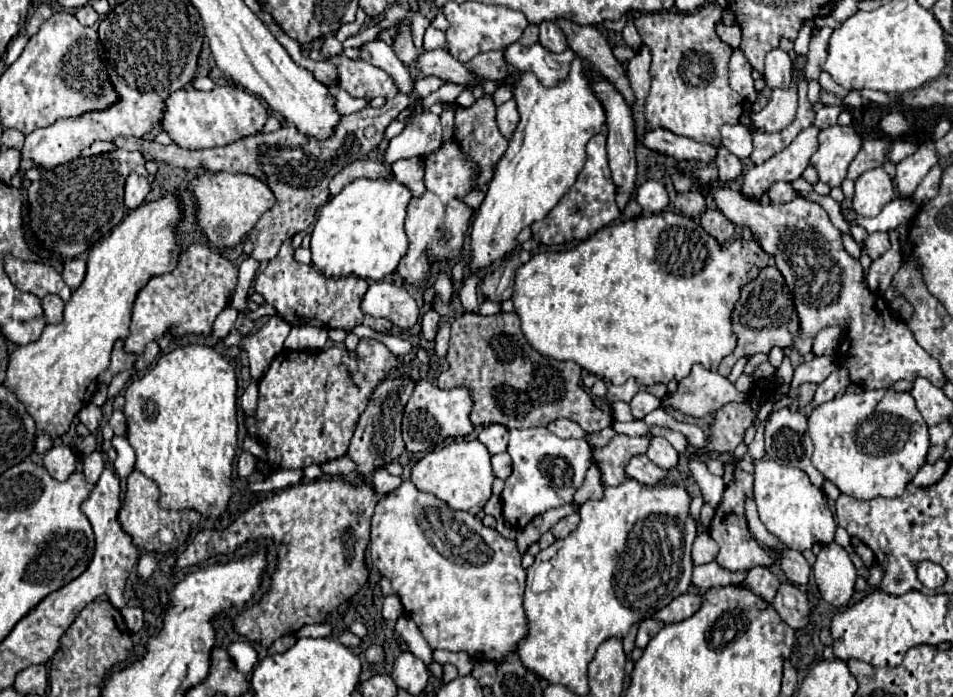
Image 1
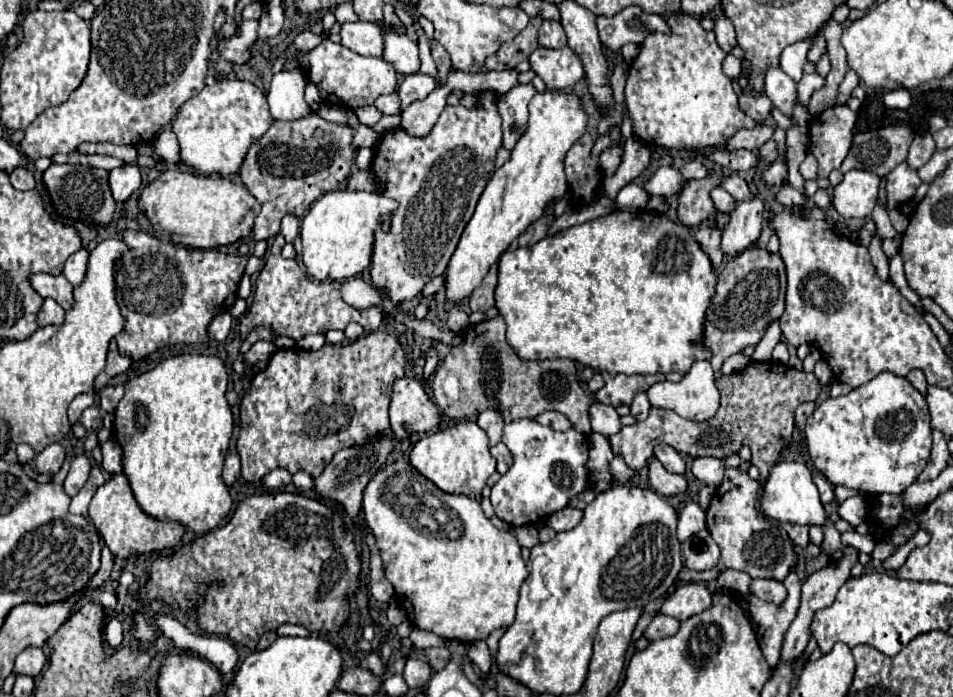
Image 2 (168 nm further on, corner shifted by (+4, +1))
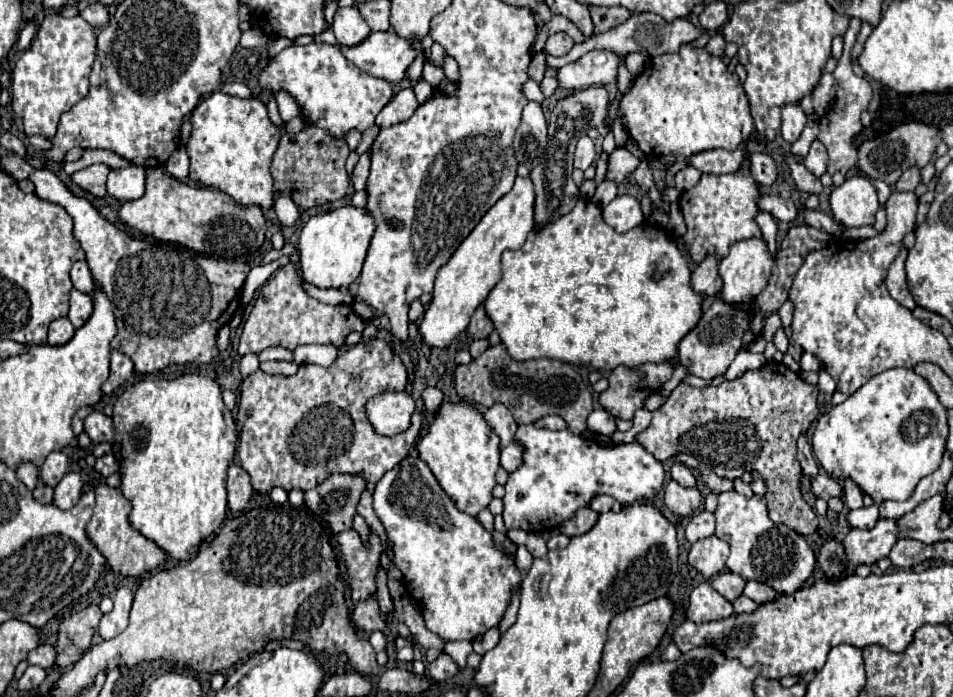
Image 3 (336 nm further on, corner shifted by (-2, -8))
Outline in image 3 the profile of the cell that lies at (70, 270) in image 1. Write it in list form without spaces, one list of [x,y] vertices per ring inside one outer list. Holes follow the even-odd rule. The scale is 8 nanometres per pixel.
[[[76,261],[70,269],[70,277],[72,277],[74,289],[78,289],[82,293],[94,291],[94,279],[92,279],[92,273],[90,273],[86,261]]]

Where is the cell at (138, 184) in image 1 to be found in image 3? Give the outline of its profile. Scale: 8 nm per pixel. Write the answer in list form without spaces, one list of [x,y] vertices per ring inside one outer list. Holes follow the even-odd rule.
[[[130,165],[126,169],[112,169],[106,185],[108,195],[120,203],[140,199],[144,195],[144,167]]]

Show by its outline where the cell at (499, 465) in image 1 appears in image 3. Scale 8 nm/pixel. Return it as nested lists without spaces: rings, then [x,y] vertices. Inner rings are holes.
[[[512,441],[510,445],[506,445],[504,449],[502,449],[502,457],[500,457],[500,465],[508,471],[508,473],[514,473],[520,465],[522,465],[522,451],[524,451],[524,447],[522,447],[522,443],[518,443],[518,441]]]

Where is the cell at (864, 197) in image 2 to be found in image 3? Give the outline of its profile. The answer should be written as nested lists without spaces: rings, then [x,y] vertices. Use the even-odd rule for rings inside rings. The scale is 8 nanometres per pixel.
[[[866,177],[846,179],[830,193],[830,209],[842,227],[874,225],[874,215],[878,211],[876,189]]]

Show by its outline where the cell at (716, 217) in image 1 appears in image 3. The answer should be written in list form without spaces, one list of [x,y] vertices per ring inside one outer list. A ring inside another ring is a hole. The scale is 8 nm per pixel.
[[[708,255],[692,273],[692,289],[702,297],[716,297],[722,289],[722,279],[718,275],[718,259]]]

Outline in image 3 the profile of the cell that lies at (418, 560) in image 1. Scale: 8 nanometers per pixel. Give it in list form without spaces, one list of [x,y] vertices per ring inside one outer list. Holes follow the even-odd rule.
[[[408,455],[392,471],[388,471],[376,485],[374,511],[394,541],[394,563],[404,575],[404,585],[410,595],[422,605],[426,627],[448,641],[474,641],[490,627],[498,625],[510,601],[512,587],[522,583],[522,575],[512,557],[506,557],[492,543],[492,535],[470,515],[462,513],[446,491],[438,485],[430,467],[418,457]]]

